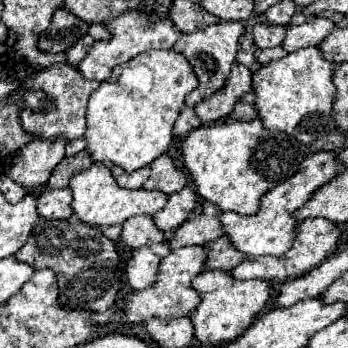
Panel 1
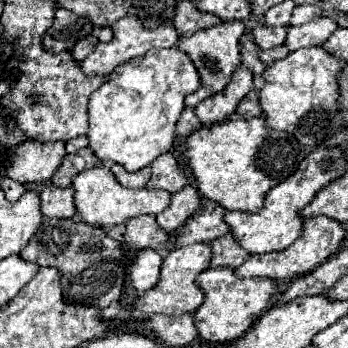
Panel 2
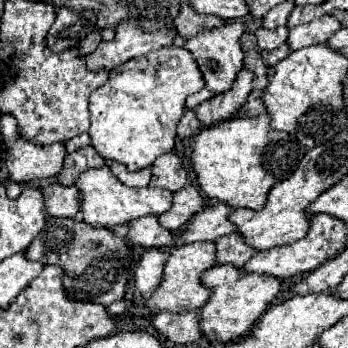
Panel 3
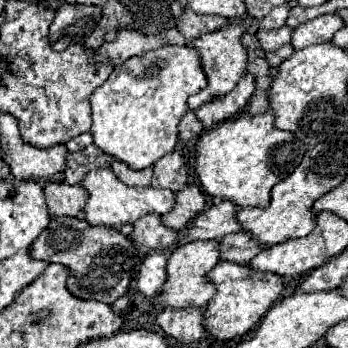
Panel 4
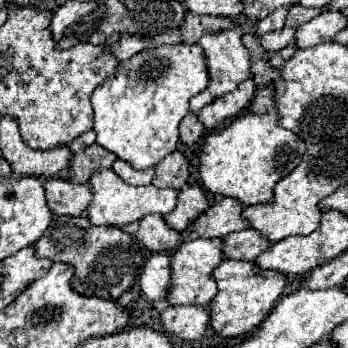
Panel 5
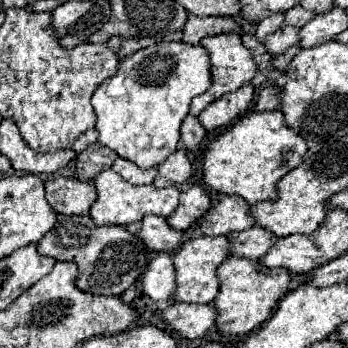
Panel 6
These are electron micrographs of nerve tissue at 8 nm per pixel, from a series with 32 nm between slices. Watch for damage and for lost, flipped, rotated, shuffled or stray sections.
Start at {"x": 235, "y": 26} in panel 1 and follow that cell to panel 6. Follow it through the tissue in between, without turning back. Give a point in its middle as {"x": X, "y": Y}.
{"x": 233, "y": 67}

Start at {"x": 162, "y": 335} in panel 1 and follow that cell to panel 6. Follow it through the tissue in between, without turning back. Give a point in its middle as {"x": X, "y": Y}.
{"x": 190, "y": 320}

